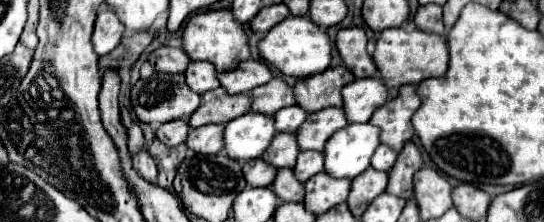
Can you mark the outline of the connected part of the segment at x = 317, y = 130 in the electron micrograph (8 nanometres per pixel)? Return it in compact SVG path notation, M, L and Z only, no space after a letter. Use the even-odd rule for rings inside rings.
M328 107L316 113L310 113L304 121L304 127L296 133L300 149L312 149L312 151L324 151L326 141L342 127L348 125L346 113L338 107Z

